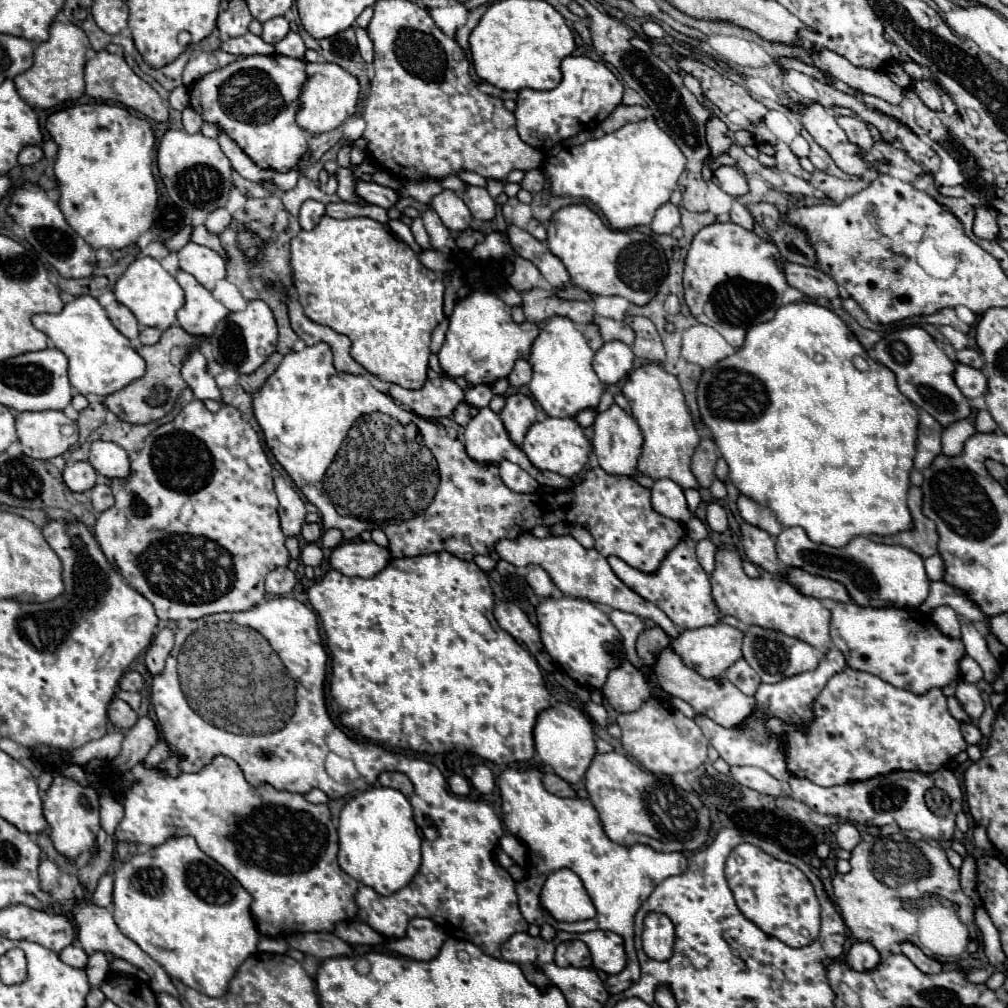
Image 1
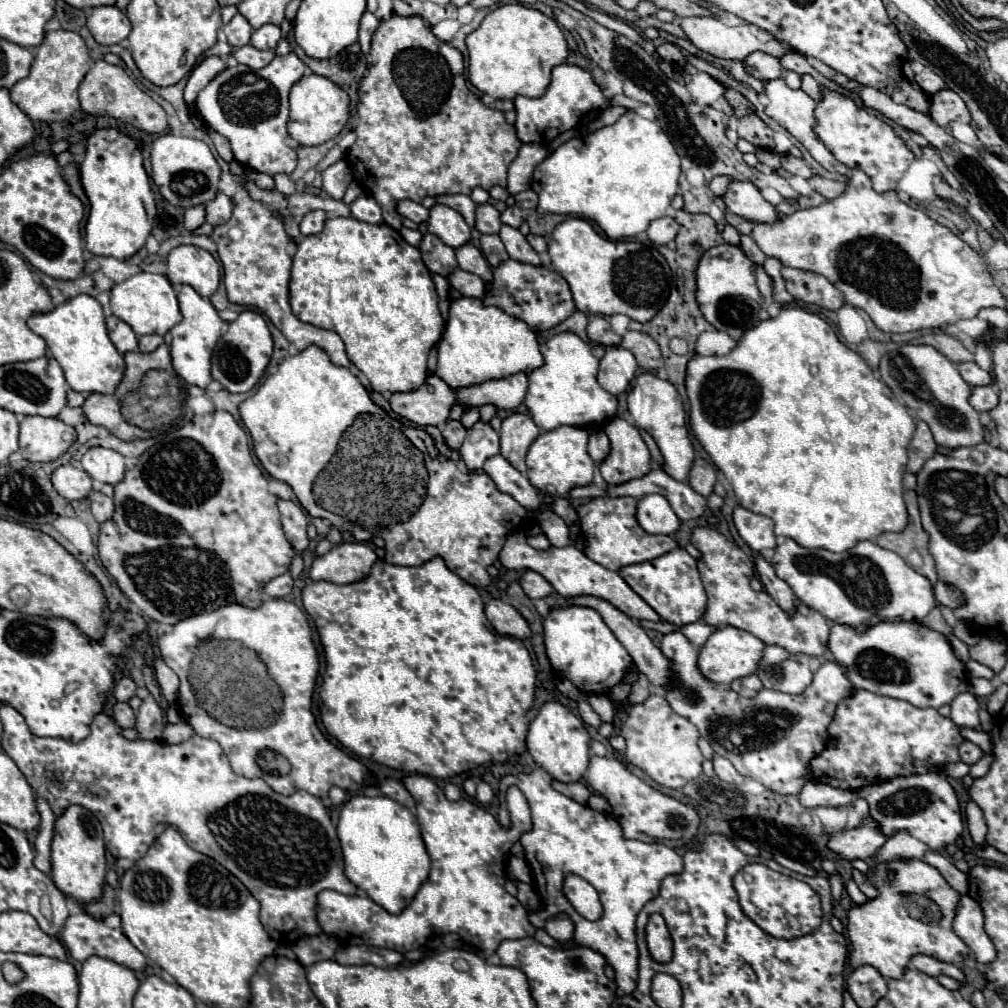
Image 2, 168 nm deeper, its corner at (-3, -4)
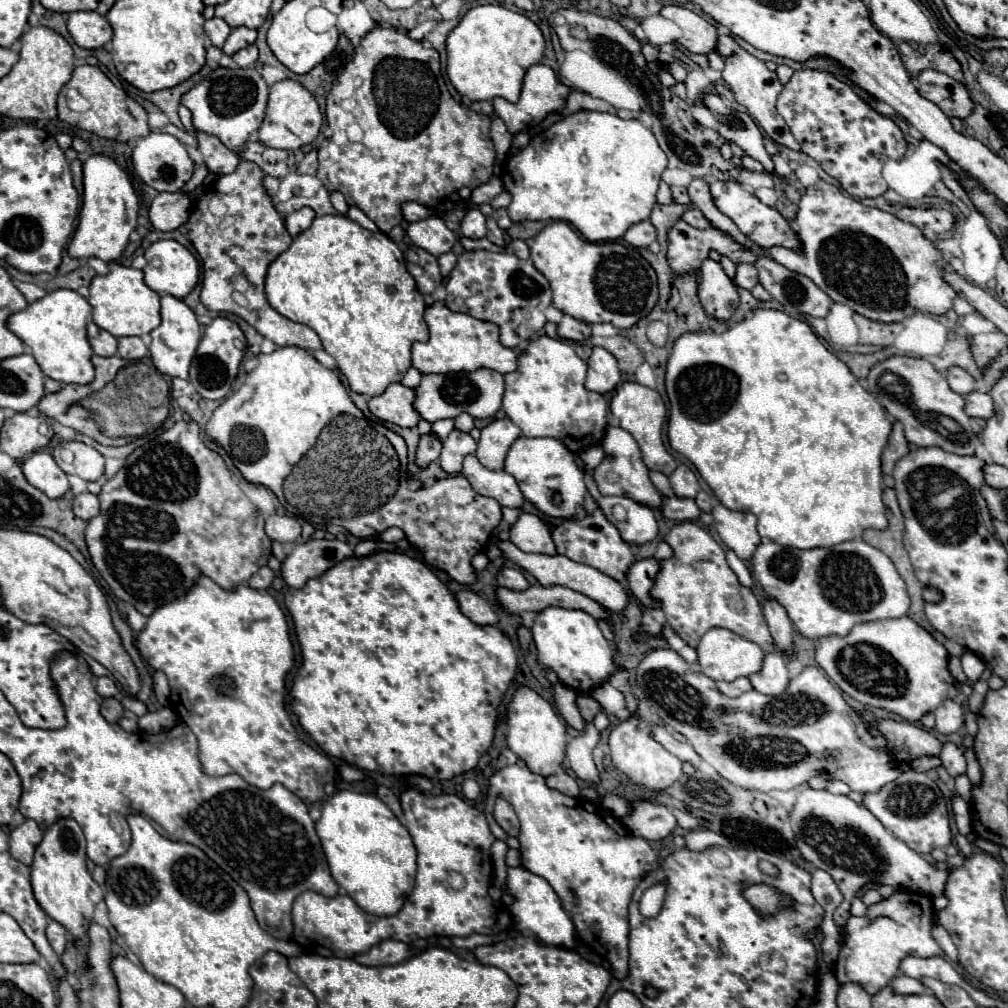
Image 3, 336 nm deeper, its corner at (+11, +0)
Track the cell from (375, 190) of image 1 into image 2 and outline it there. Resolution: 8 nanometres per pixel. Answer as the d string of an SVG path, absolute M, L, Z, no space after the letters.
M400 200L398 202L398 214L414 220L416 224L428 220L428 210L424 206L420 206L418 202L412 202L412 200Z

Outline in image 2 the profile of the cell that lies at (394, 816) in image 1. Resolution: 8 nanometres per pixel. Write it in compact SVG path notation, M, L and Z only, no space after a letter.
M352 796L341 809L336 830L346 876L390 914L400 914L428 878L430 870L430 856L420 838L416 816L388 796Z

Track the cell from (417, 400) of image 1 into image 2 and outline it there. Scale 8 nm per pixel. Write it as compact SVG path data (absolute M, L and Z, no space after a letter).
M430 374L418 390L396 392L390 398L392 410L418 426L446 424L454 404L454 390L436 374Z

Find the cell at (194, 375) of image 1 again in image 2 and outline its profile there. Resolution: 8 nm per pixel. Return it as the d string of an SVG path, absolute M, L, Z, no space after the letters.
M182 284L176 288L178 292L178 302L180 302L180 312L182 312L182 322L176 324L172 332L172 342L170 342L170 354L172 354L172 364L178 376L182 376L188 384L206 388L212 382L210 376L210 358L214 352L214 346L222 334L224 320L218 316L216 308L212 302L204 296L200 296L192 286Z

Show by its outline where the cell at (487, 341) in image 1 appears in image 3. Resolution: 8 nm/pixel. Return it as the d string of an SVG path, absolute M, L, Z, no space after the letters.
M434 302L426 308L424 320L430 330L428 342L412 344L412 366L422 374L446 374L446 372L472 372L478 368L490 368L500 374L516 370L516 352L504 348L498 340L498 326L480 322L468 314L450 312L444 302Z

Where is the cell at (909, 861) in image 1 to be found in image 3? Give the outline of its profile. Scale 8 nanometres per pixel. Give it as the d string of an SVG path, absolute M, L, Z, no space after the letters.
M894 894L882 902L882 910L878 910L882 912L880 916L874 918L874 912L876 906L870 906L868 916L850 916L846 924L844 948L840 948L840 956L834 968L834 976L840 986L854 982L860 984L870 996L892 982L904 956L944 956L940 946L930 936L934 926L934 906L928 898L918 898L916 902L900 902L898 894Z

